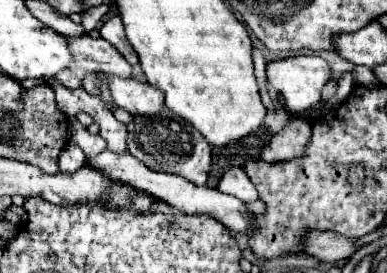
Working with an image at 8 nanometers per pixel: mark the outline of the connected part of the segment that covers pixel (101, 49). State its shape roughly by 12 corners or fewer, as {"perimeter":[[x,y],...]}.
{"perimeter":[[102,37],[68,39],[72,65],[60,81],[76,87],[80,73],[132,77],[128,61]]}

